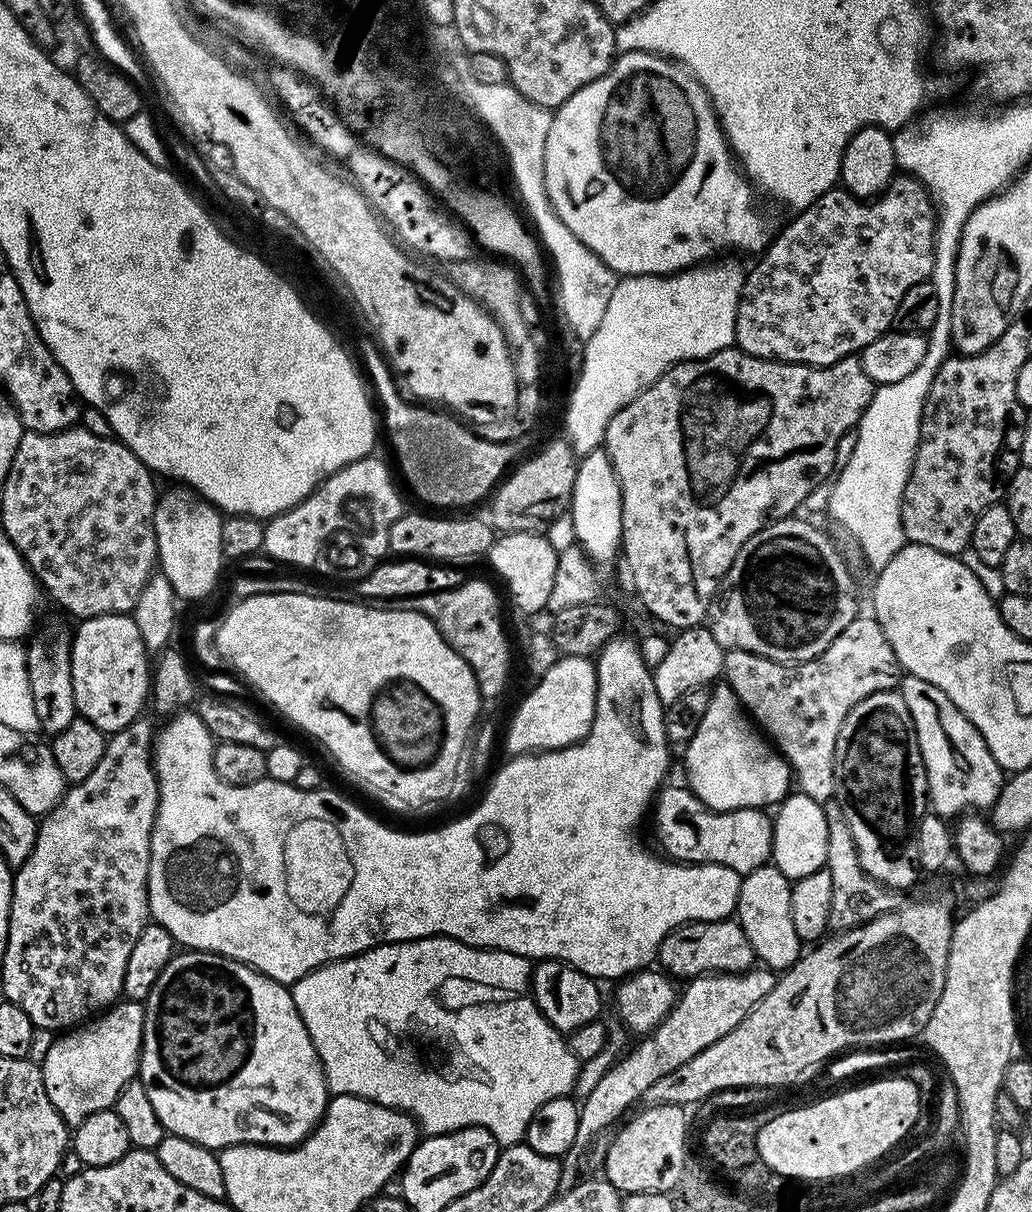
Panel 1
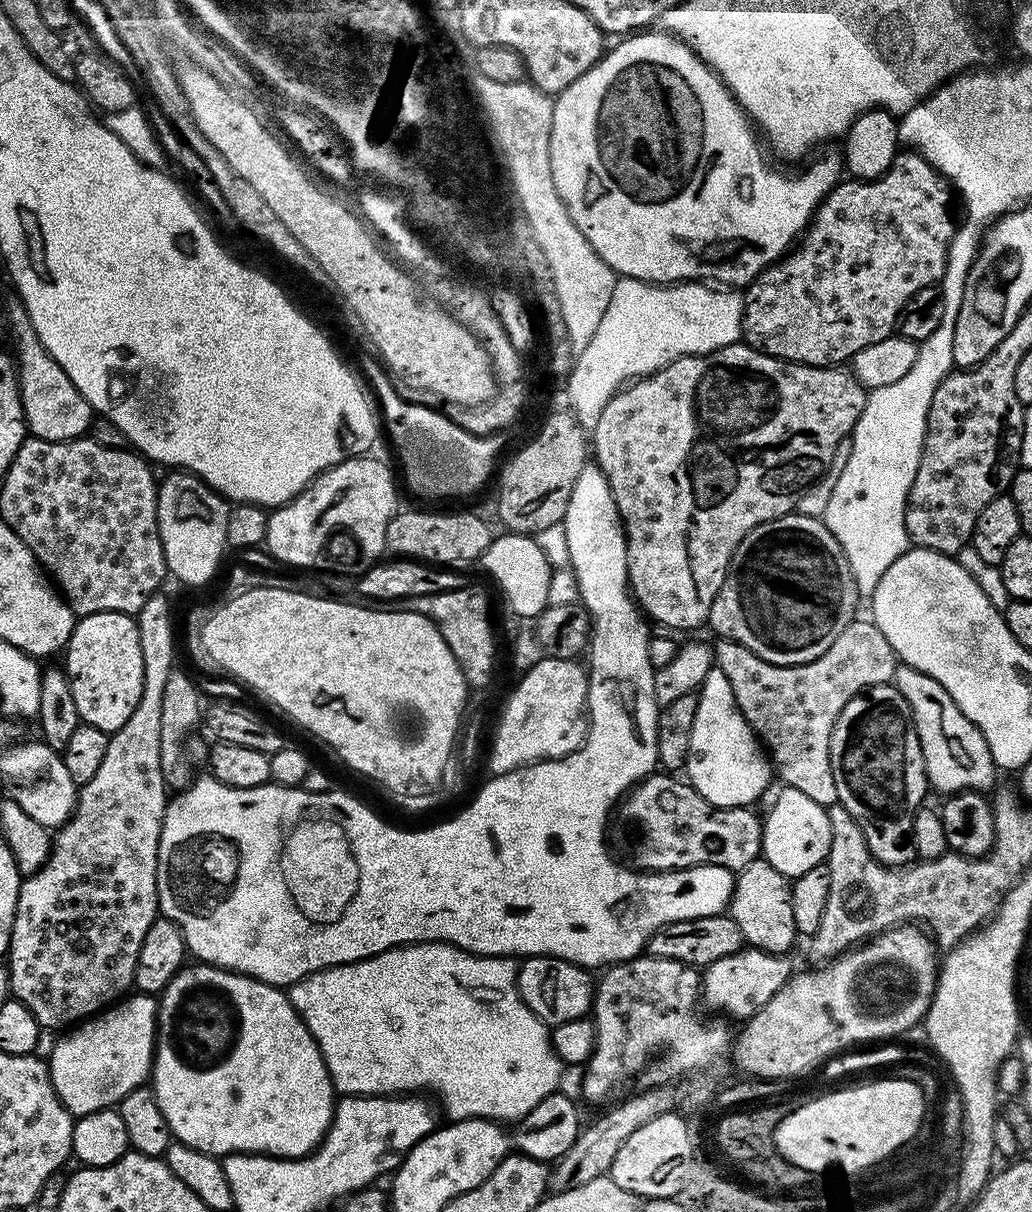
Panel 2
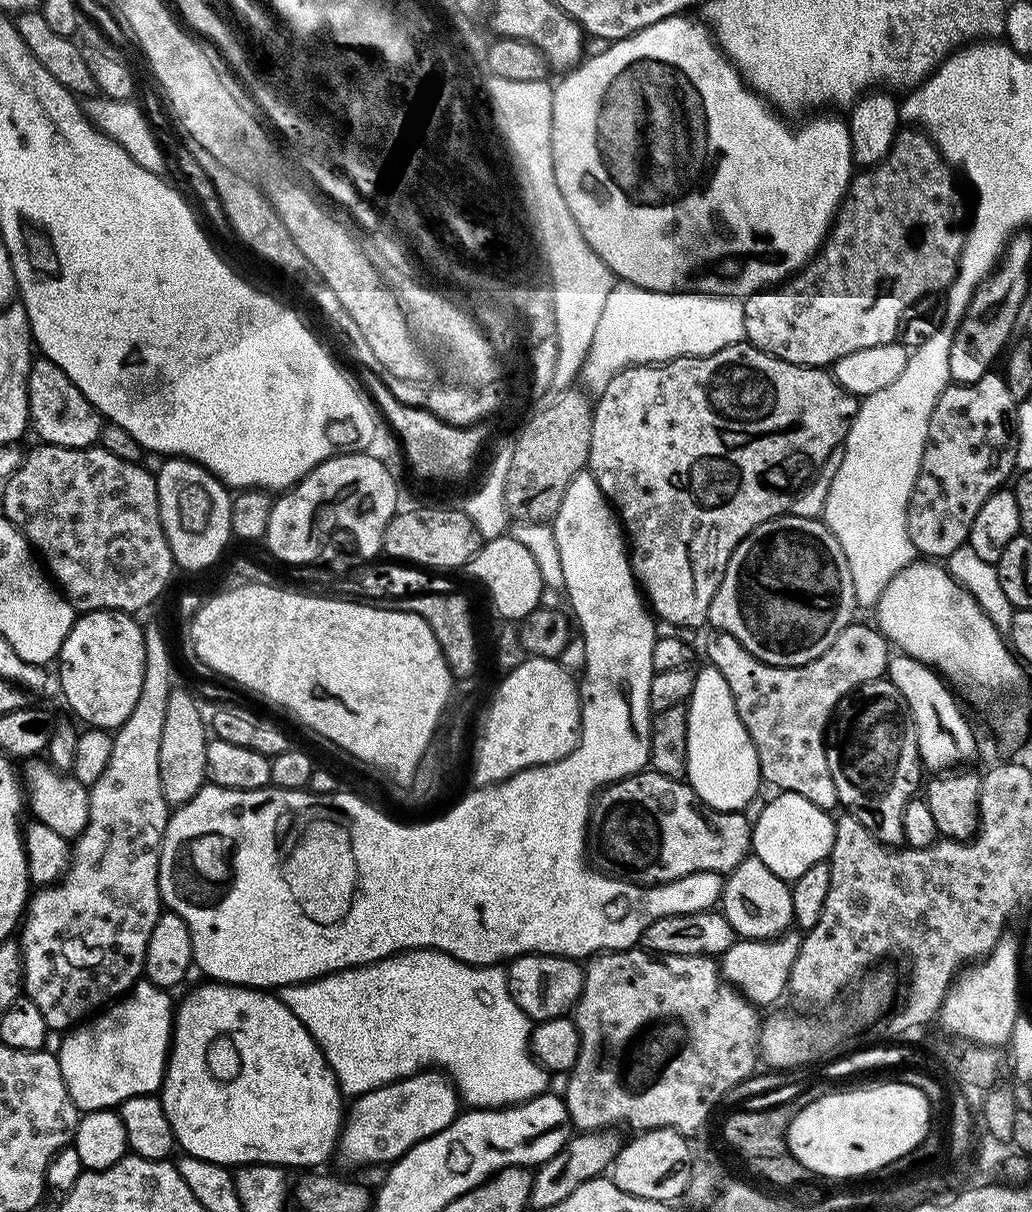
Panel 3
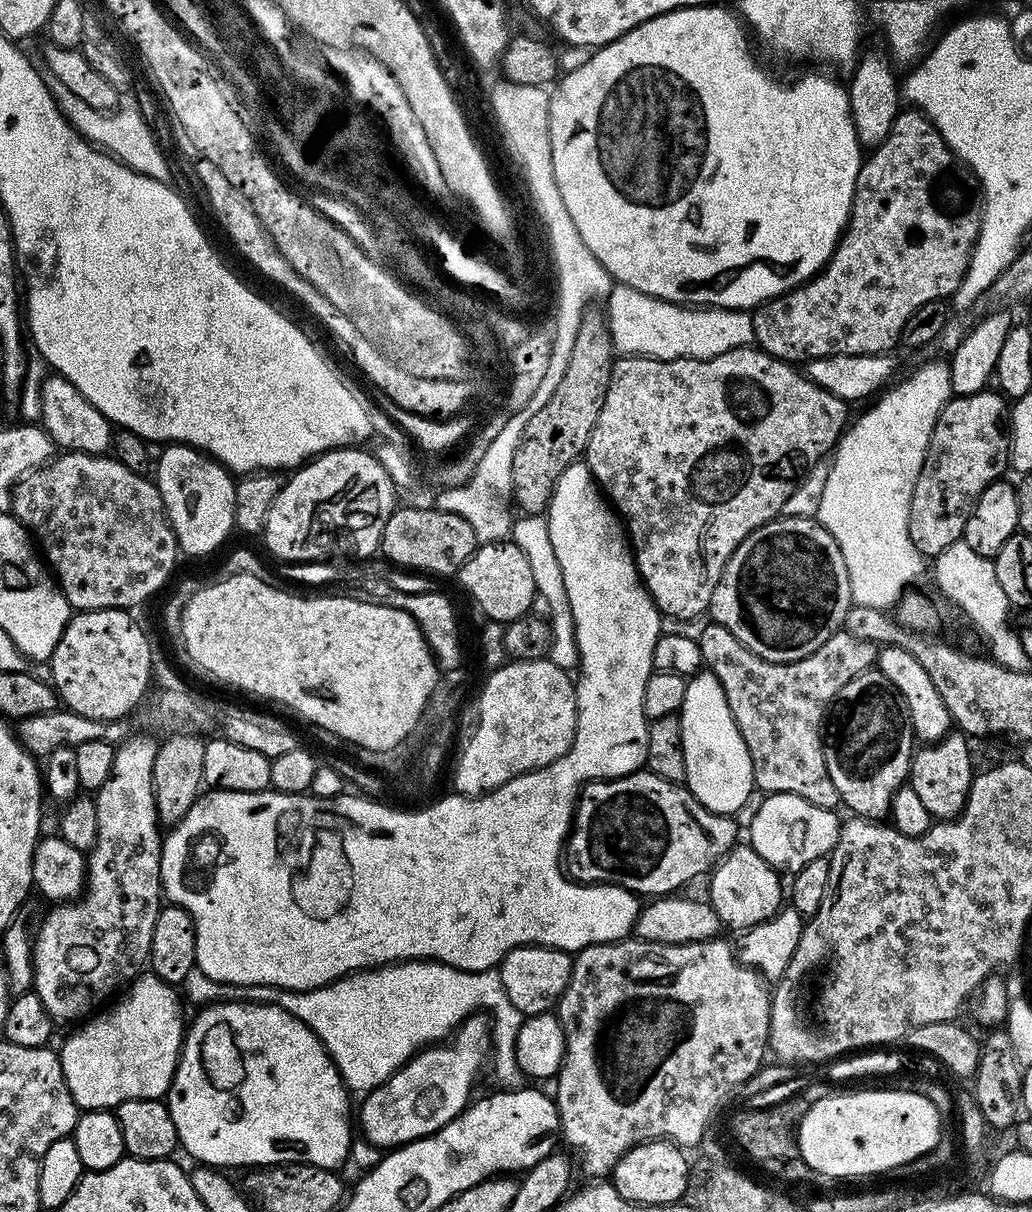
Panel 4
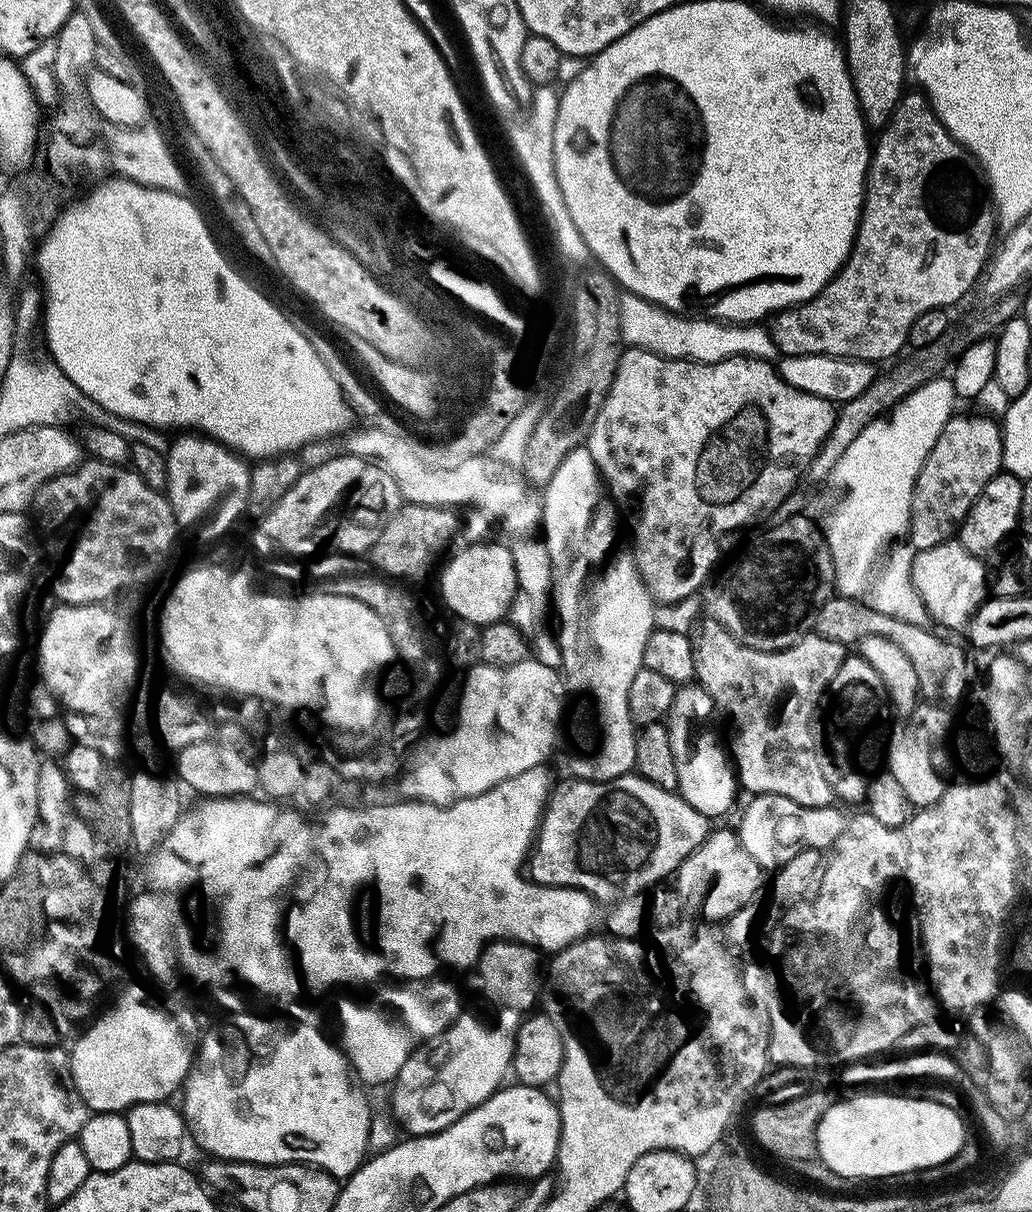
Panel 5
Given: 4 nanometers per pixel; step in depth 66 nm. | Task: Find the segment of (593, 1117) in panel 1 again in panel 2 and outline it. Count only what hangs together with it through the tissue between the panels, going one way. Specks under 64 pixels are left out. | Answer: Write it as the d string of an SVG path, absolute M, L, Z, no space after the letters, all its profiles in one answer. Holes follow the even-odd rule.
M743 948L734 955L708 964L701 973L702 1002L712 1010L724 1012L738 1020L752 1016L785 985L794 974L790 959L784 954Z

